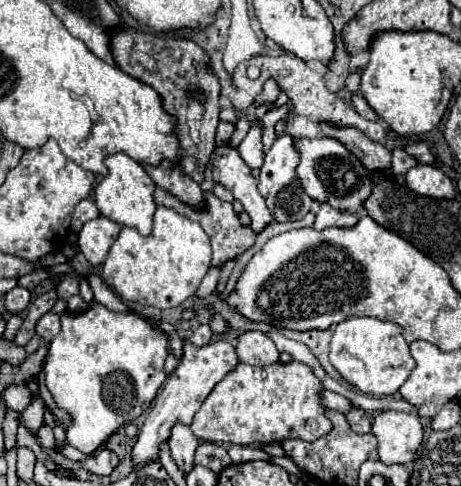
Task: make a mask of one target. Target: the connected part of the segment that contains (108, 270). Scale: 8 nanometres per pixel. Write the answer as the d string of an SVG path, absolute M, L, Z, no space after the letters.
M157 207L151 235L143 237L131 227L121 229L103 263L103 281L127 301L169 309L179 307L185 299L195 295L209 267L209 235L199 227L199 223L189 221L169 207Z

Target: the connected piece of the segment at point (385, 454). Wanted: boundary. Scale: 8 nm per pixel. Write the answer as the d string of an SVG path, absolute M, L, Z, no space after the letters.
M377 413L373 419L373 435L379 441L379 459L387 465L413 463L423 443L423 427L415 413Z

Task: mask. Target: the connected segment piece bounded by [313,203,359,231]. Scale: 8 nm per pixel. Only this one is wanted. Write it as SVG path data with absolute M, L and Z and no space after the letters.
M323 203L321 209L317 211L313 227L317 231L327 229L327 227L353 227L357 223L357 219L359 217L355 213L341 213L341 211L333 209L329 203Z

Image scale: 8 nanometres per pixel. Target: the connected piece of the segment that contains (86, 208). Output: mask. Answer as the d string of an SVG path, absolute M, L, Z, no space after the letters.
M91 199L79 201L77 207L75 207L75 211L73 211L73 217L71 217L71 229L73 229L73 233L79 233L81 227L87 221L95 219L95 217L99 217L99 209L95 207L95 203Z

